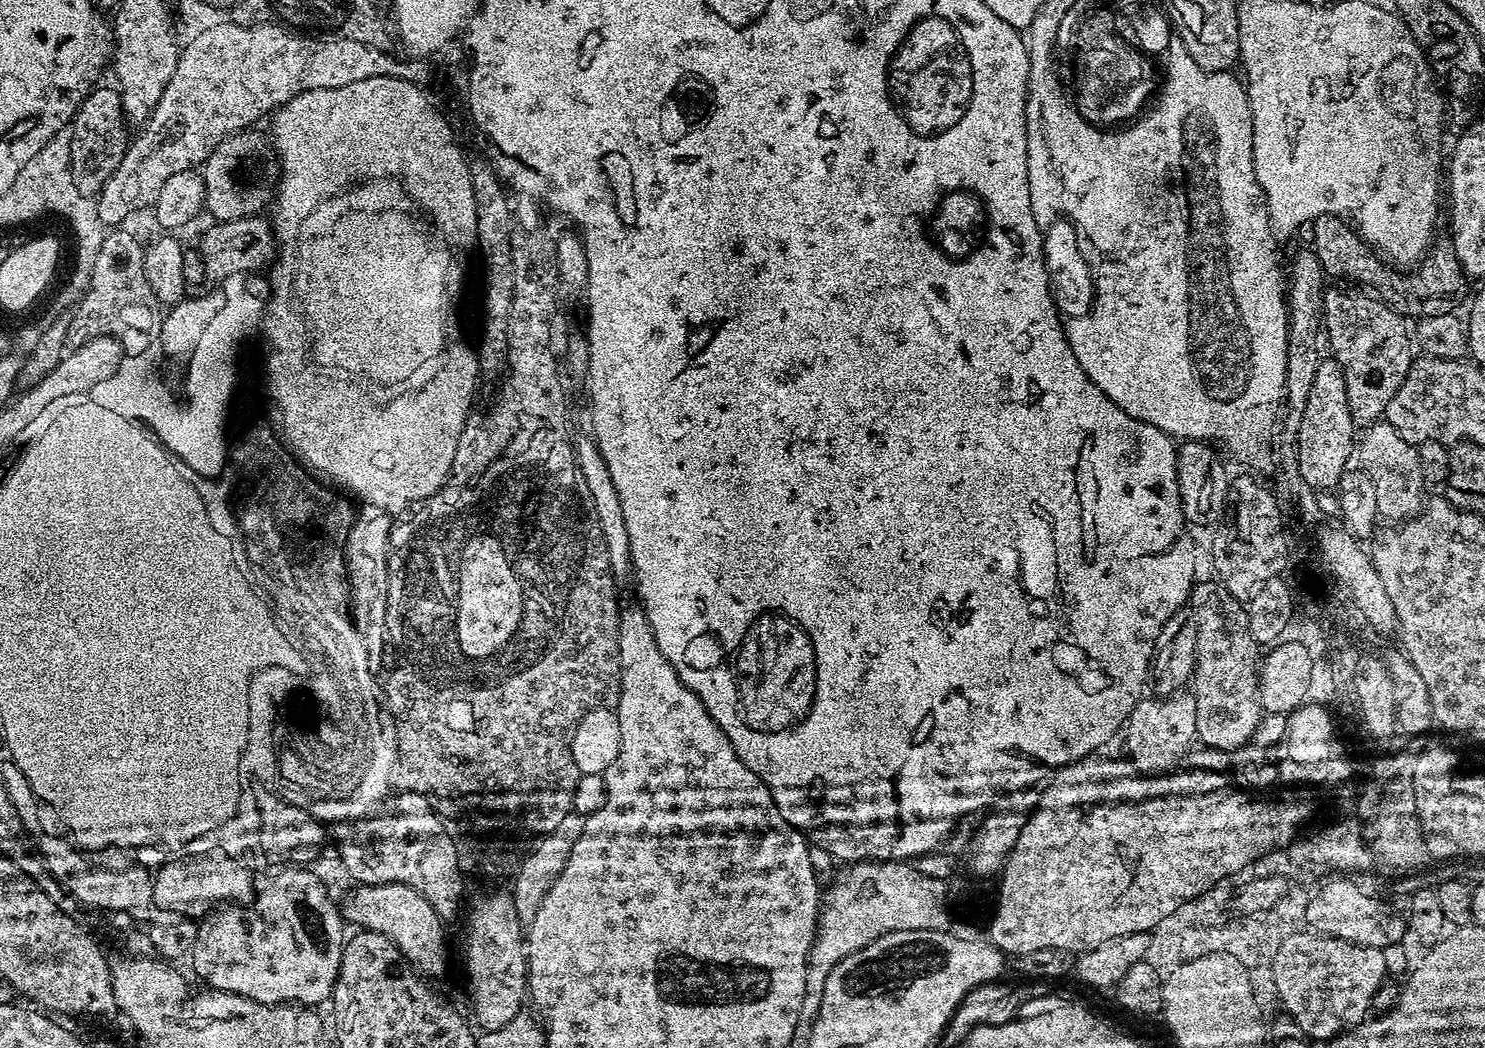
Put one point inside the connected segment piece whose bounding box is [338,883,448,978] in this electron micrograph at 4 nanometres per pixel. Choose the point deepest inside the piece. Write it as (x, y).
(398, 911)

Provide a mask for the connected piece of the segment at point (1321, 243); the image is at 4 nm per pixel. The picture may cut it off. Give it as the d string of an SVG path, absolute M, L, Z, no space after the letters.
M1320 216L1313 220L1313 224L1314 240L1310 248L1329 277L1345 276L1348 280L1357 280L1372 288L1385 288L1388 293L1383 293L1384 303L1395 308L1405 318L1442 315L1451 313L1456 308L1456 299L1464 288L1466 277L1451 247L1433 247L1419 261L1418 266L1405 271L1408 272L1405 276L1392 276L1393 269L1386 266L1385 261L1365 244L1360 233L1343 216Z

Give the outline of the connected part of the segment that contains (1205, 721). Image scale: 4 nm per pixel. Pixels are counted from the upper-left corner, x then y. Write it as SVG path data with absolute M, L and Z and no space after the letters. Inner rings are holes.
M1215 579L1202 580L1193 583L1190 597L1190 611L1196 627L1196 661L1190 681L1190 691L1196 707L1196 740L1218 752L1230 754L1252 736L1262 715L1258 646L1250 634L1244 604L1235 600L1223 584Z

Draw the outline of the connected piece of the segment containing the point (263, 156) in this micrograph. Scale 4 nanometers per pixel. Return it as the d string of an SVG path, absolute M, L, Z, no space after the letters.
M245 130L243 132L236 132L232 136L227 136L224 141L222 141L217 148L208 155L208 159L204 161L202 165L202 175L204 177L204 206L207 212L207 215L212 215L211 218L213 221L216 222L223 222L226 220L237 220L238 218L246 218L247 216L251 216L253 218L259 217L261 215L260 212L263 210L264 207L269 207L270 204L270 197L273 195L274 189L277 187L278 184L278 160L277 157L274 155L273 149L270 147L269 141L268 144L266 141L263 140L262 137L256 133L256 130Z

